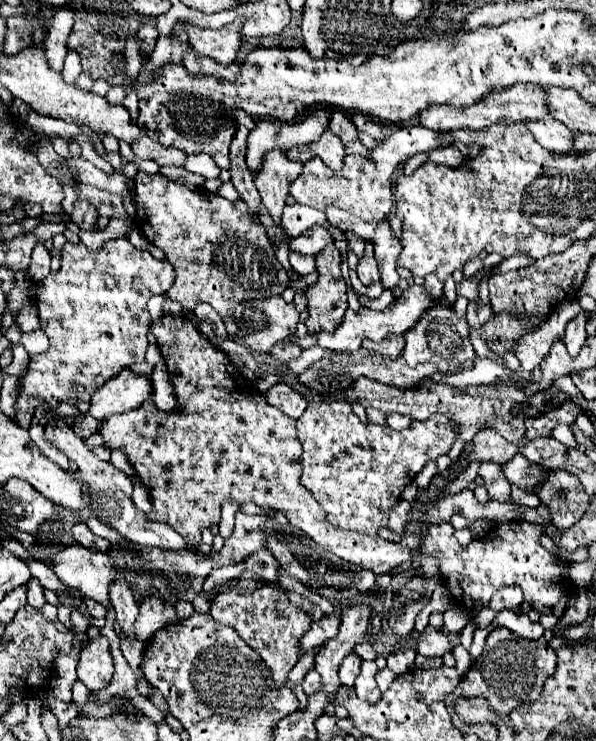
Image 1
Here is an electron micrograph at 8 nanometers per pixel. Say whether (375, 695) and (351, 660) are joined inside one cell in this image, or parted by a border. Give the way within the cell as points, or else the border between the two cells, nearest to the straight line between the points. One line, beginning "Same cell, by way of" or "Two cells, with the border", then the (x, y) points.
Two cells, with the border (353, 688), (355, 681), (357, 680), (357, 677), (360, 673), (362, 660)

